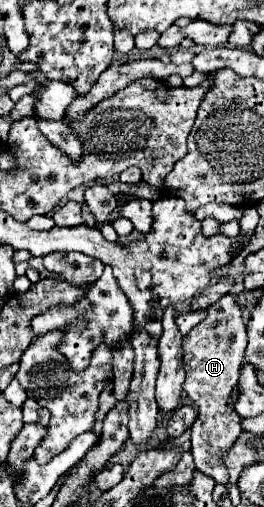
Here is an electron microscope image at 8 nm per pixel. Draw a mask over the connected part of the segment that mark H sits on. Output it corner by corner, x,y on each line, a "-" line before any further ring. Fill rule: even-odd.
222,296
206,310
206,318
182,338
184,350
184,392
198,408
198,418
192,426
192,456
194,464
206,476
212,476
218,484
228,482
228,468
224,466
224,456
232,448
234,440
240,436
240,416
226,408
232,386
240,378
240,364
244,362
246,350
246,326
240,318
240,308
234,296
-
220,312
220,314
210,314

